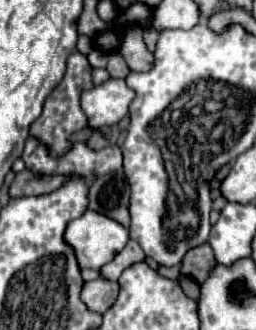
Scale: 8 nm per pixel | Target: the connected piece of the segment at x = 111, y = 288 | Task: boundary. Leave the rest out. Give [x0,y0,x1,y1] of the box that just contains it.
[82,278,120,312]

